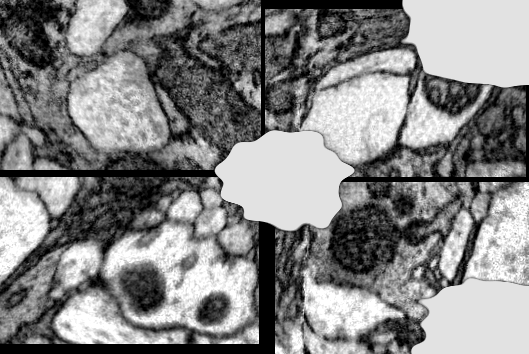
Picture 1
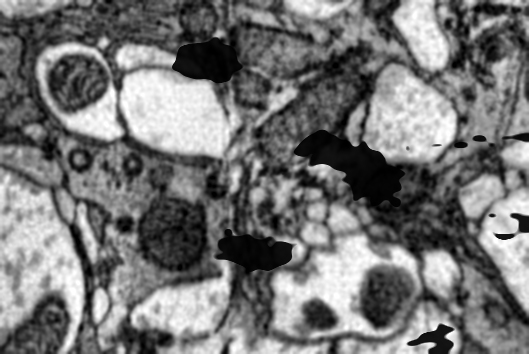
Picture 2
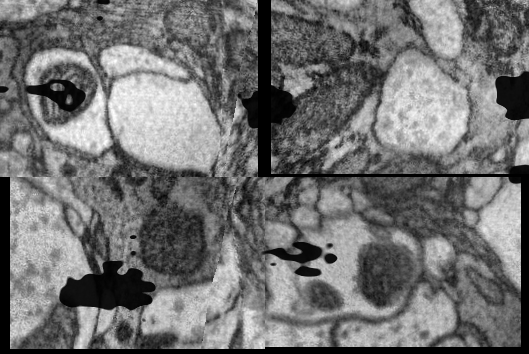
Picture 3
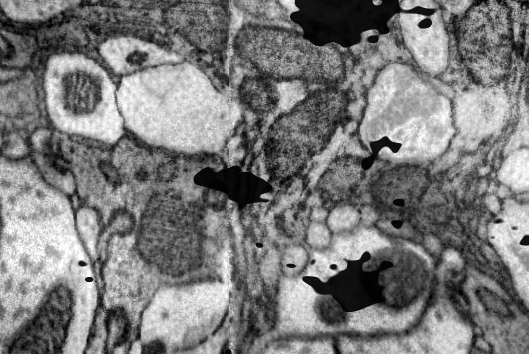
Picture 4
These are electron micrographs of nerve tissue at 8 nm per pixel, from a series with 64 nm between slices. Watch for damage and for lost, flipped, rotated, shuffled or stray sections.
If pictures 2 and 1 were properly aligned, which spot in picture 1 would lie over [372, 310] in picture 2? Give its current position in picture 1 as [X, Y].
[152, 300]

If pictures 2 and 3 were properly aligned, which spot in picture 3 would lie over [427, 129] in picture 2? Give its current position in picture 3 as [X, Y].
[441, 119]

